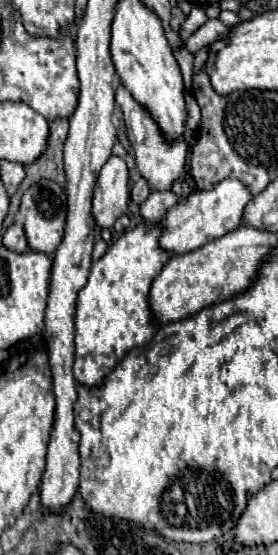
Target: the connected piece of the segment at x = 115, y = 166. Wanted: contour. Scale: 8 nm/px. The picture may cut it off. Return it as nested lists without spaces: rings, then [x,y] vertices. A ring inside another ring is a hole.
[[[110,156],[102,166],[92,198],[92,216],[100,228],[112,228],[126,212],[130,200],[128,166],[122,158]]]

